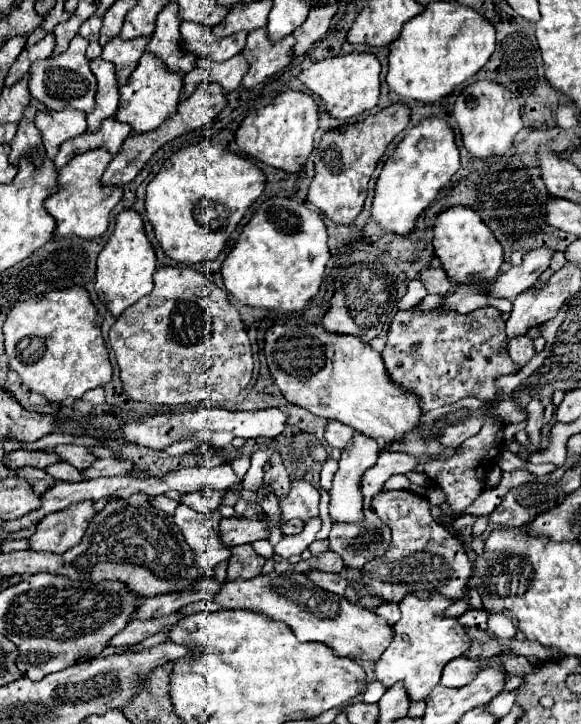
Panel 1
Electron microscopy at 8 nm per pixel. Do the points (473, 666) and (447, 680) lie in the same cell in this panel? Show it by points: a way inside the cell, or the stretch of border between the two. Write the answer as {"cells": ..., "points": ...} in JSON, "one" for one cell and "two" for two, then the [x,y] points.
{"cells":"one","points":[[460,674]]}

